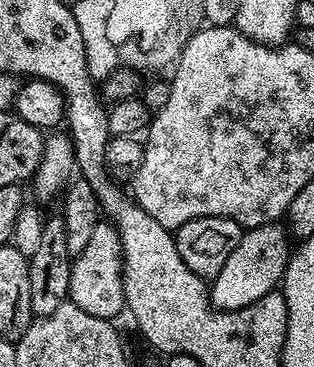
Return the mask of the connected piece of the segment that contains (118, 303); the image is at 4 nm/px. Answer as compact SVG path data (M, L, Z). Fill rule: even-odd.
M100 221L93 229L85 249L81 249L81 253L72 258L69 299L81 309L85 309L85 313L93 313L93 317L115 321L119 314L124 314L123 250L119 231L111 222Z

